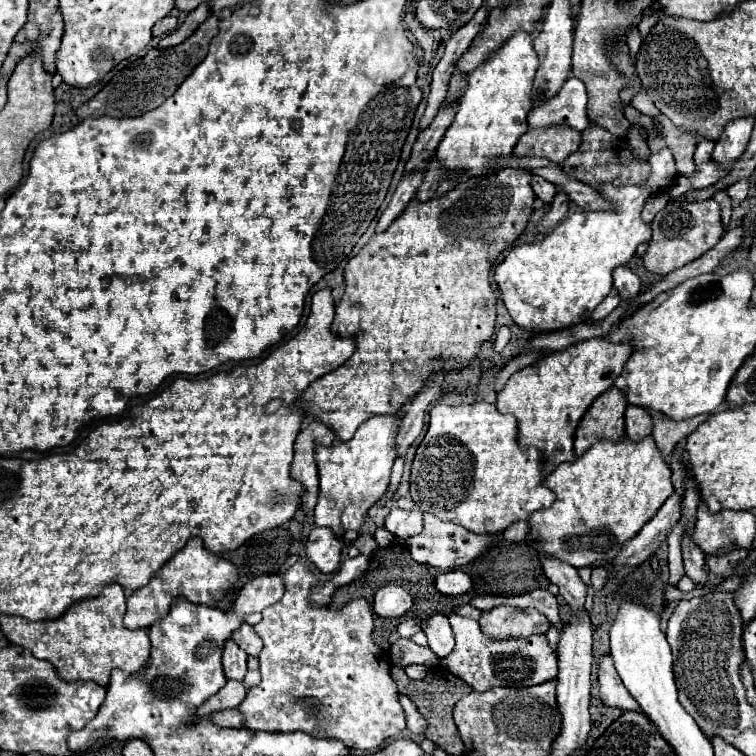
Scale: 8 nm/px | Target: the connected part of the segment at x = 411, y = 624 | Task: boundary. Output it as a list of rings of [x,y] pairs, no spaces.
[[[407,619],[397,627],[398,635],[403,639],[408,639],[419,631],[421,631],[420,623],[413,619]]]

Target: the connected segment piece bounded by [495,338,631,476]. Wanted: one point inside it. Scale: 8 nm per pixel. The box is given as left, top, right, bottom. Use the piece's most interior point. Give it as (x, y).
(548, 399)

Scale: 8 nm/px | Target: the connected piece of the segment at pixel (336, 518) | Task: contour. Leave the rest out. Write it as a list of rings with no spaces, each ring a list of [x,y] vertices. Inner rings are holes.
[[[373,416],[367,420],[349,442],[335,442],[333,446],[317,446],[315,462],[319,470],[319,500],[315,506],[315,524],[331,528],[335,536],[347,530],[359,530],[367,518],[367,510],[377,504],[389,486],[391,466],[395,460],[395,432],[401,416]]]

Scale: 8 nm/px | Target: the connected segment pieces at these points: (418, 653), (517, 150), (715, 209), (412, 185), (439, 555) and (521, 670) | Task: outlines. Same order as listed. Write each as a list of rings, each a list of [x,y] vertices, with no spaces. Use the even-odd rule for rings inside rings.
[[[397,640],[389,648],[389,656],[393,666],[407,668],[411,664],[427,664],[433,658],[433,652],[429,648],[415,644],[413,640]]]
[[[565,126],[533,128],[519,138],[517,146],[513,148],[513,154],[547,158],[555,164],[561,164],[569,154],[577,152],[579,142],[581,142],[581,132],[573,128]]]
[[[715,200],[705,202],[691,202],[691,204],[667,204],[663,210],[659,210],[651,224],[653,238],[649,242],[647,252],[643,254],[643,266],[659,276],[665,276],[687,262],[697,260],[703,256],[709,248],[717,244],[723,236],[721,226],[721,208]]]
[[[413,172],[413,176],[403,176],[403,180],[399,182],[399,186],[397,186],[397,190],[395,190],[395,194],[393,194],[389,206],[387,206],[387,210],[381,214],[381,218],[377,222],[377,228],[375,228],[377,234],[385,232],[391,226],[391,222],[405,210],[405,206],[413,198],[415,190],[419,188],[419,184],[423,180],[423,174],[425,172]]]
[[[425,512],[425,526],[423,526],[423,532],[417,534],[417,536],[411,536],[407,540],[407,548],[411,552],[411,558],[419,564],[427,564],[427,566],[433,566],[441,572],[447,572],[447,570],[455,570],[455,568],[461,568],[469,562],[473,562],[479,554],[483,554],[491,544],[493,544],[493,536],[481,536],[481,534],[473,534],[473,532],[467,532],[463,526],[459,524],[447,524],[447,522],[441,522],[437,520],[433,514]]]
[[[457,614],[449,616],[451,628],[455,630],[455,648],[449,656],[443,658],[443,666],[465,680],[473,690],[485,692],[495,686],[537,686],[557,678],[557,662],[555,652],[549,648],[545,636],[537,636],[537,640],[489,640],[477,620],[469,620]]]

